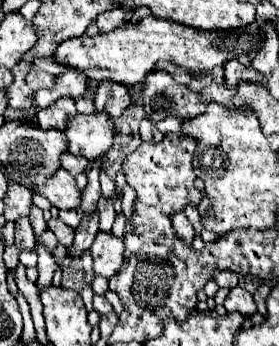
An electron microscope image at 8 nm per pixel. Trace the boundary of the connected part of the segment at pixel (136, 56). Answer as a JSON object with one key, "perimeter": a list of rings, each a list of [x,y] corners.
{"perimeter":[[[146,16],[136,24],[126,22],[124,26],[118,26],[108,34],[96,34],[96,36],[84,34],[78,38],[68,38],[58,46],[58,52],[52,58],[54,62],[62,64],[68,70],[84,72],[94,82],[112,80],[118,84],[136,86],[146,80],[148,72],[154,68],[158,60],[170,60],[172,64],[178,64],[188,72],[212,70],[214,66],[224,64],[230,58],[236,58],[244,66],[248,66],[254,54],[258,52],[260,42],[262,40],[258,34],[258,22],[252,22],[242,30],[214,32],[182,26],[178,22],[170,22],[164,18]]]}

